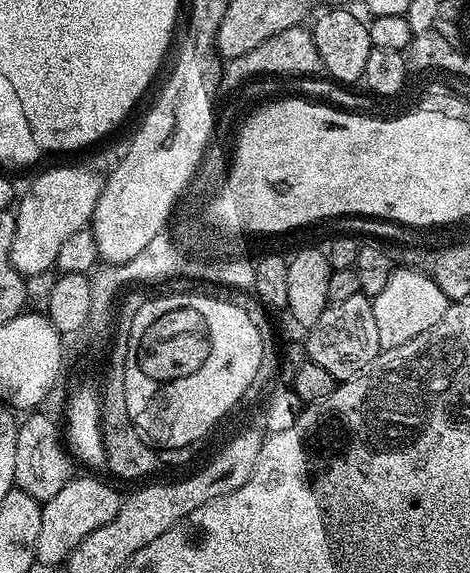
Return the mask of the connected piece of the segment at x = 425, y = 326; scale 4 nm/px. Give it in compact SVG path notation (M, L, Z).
M399 267L390 271L383 290L379 290L379 294L372 297L372 302L382 349L403 346L403 342L419 338L423 330L431 330L431 326L435 326L435 322L443 318L451 303L427 274Z

